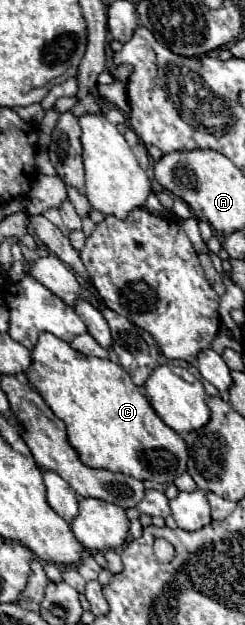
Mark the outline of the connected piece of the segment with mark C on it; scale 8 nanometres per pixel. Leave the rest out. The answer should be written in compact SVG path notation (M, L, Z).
M43 332L39 336L37 346L31 350L31 358L33 362L25 372L27 380L35 386L39 396L53 410L53 414L65 422L67 440L85 466L123 472L137 480L153 480L161 484L171 484L179 474L185 472L187 446L183 438L155 414L147 396L131 382L131 376L119 364L85 356L49 332Z

